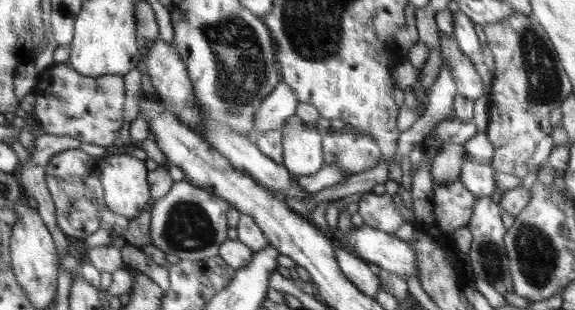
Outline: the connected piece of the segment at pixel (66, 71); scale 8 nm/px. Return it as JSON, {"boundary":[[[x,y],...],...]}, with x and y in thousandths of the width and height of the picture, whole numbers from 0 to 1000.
{"boundary":[[[118,200],[92,206],[66,235],[63,274],[54,300],[61,306],[61,368],[66,413],[75,432],[122,435],[139,448],[144,468],[155,461],[190,474],[200,461],[210,423],[216,390],[216,326],[219,287],[216,277],[216,242],[183,239],[172,252],[155,252],[141,242]]]}

